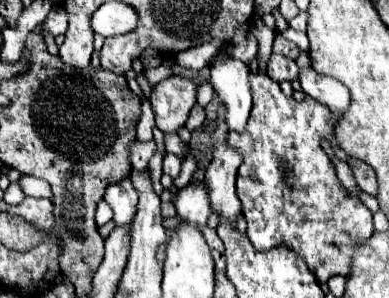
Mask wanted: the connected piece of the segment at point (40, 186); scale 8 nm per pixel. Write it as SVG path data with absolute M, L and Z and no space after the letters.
M22 176L18 180L22 192L26 196L34 196L34 198L52 198L52 192L50 192L50 186L44 182L44 180L36 180L32 176Z

